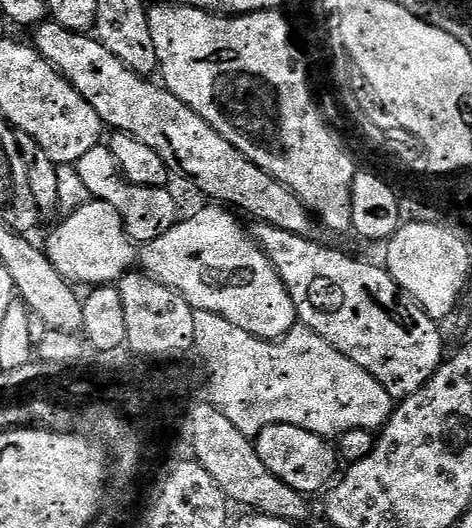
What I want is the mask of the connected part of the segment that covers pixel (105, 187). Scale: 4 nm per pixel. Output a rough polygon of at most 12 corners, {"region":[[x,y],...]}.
{"region":[[107,145],[74,166],[92,199],[114,205],[133,244],[178,222],[169,188],[139,187]]}

